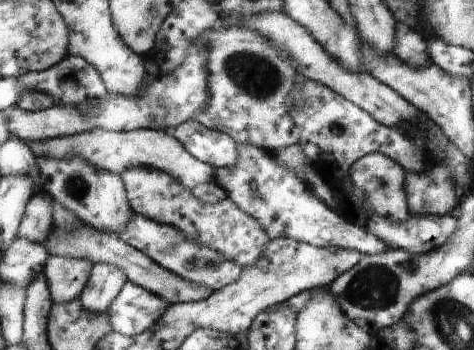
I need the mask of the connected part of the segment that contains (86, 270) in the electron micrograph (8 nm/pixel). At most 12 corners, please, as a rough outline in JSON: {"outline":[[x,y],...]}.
{"outline":[[53,257],[52,302],[79,297],[87,287],[91,262]]}

